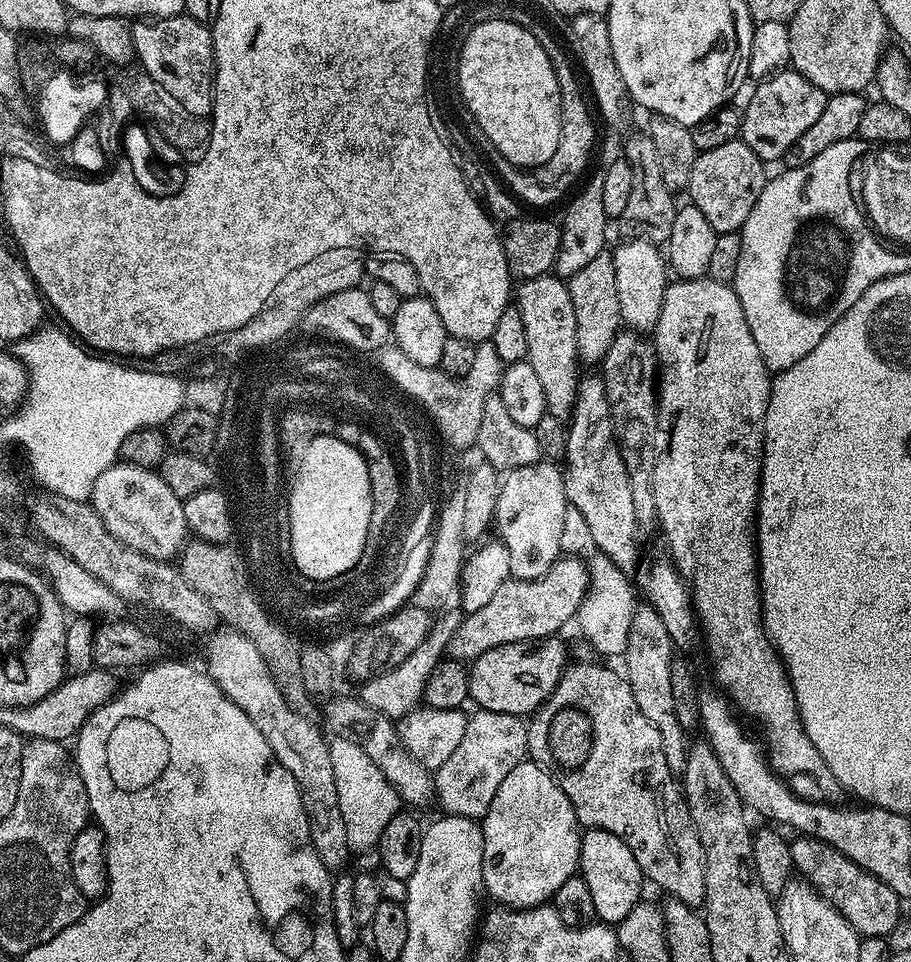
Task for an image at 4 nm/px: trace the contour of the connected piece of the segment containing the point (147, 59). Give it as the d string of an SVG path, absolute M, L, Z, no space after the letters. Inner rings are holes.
M181 14L159 18L140 18L131 25L135 59L144 72L179 101L190 114L207 117L212 110L214 61L212 30L207 24Z

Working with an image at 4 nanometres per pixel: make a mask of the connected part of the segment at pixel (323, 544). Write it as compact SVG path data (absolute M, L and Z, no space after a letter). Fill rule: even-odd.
M316 435L303 446L300 465L296 477L290 482L292 496L293 543L296 560L300 568L310 576L331 576L336 572L347 572L349 564L357 560L357 555L366 546L368 527L372 517L372 495L370 494L370 474L368 463L360 449L348 445L334 436Z

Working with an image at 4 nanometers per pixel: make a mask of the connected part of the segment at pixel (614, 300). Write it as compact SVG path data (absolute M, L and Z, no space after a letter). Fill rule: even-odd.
M602 254L578 274L567 277L566 280L570 301L573 303L574 320L577 323L577 350L576 355L586 365L599 365L604 359L606 350L610 350L610 342L621 331L620 307L618 306L618 285L614 278L614 262L611 255Z

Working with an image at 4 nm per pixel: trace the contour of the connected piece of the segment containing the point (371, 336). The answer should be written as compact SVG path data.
M360 286L340 290L338 294L330 294L311 305L300 318L298 328L309 332L309 337L327 338L353 353L375 353L390 340L390 322L376 309L374 302L370 302L367 291Z

